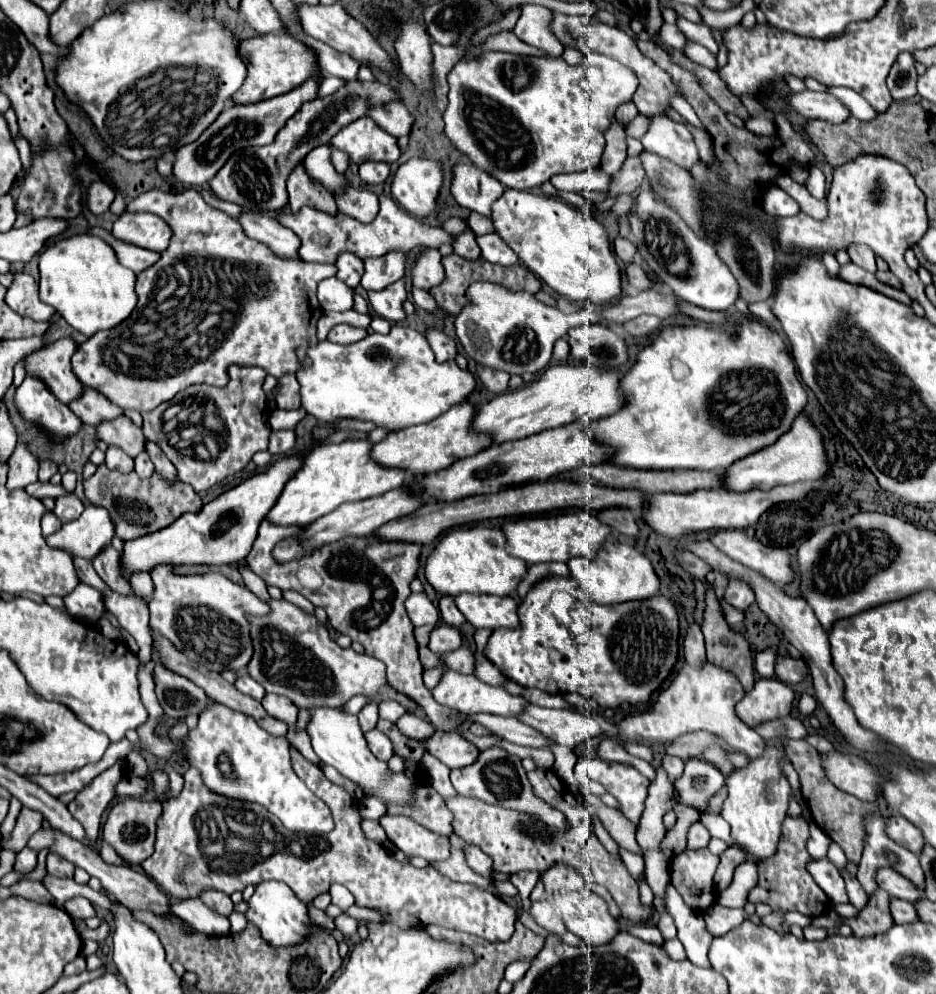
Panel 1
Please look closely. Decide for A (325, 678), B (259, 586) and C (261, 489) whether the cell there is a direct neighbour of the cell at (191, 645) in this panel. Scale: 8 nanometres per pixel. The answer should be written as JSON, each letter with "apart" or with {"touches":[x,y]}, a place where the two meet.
{"A":{"touches":[249,630]},"B":{"touches":[254,593]},"C":{"touches":[162,564]}}

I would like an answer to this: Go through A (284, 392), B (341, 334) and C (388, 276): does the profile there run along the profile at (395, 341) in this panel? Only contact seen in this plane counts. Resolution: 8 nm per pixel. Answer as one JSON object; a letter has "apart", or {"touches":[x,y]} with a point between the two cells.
{"A":{"touches":[299,389]},"B":{"touches":[347,343]},"C":"apart"}

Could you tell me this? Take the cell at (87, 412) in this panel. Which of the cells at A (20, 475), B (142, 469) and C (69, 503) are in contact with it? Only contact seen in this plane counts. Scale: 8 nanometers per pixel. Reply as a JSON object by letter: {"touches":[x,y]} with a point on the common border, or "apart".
{"A":"apart","B":"apart","C":"apart"}

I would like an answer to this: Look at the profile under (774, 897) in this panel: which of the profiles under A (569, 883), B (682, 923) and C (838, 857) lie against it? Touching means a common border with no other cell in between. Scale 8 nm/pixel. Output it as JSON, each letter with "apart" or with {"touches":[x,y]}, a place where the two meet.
{"A":"apart","B":"apart","C":"apart"}

